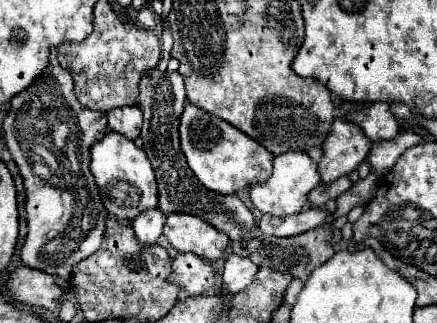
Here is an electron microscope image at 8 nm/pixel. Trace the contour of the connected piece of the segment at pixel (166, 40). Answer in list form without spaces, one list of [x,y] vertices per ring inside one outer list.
[[[165,19],[163,22],[163,29],[160,37],[161,49],[162,49],[162,58],[158,63],[158,69],[165,71],[167,69],[168,62],[171,58],[170,50],[173,45],[173,36],[171,32],[171,27],[169,26],[168,21]]]

